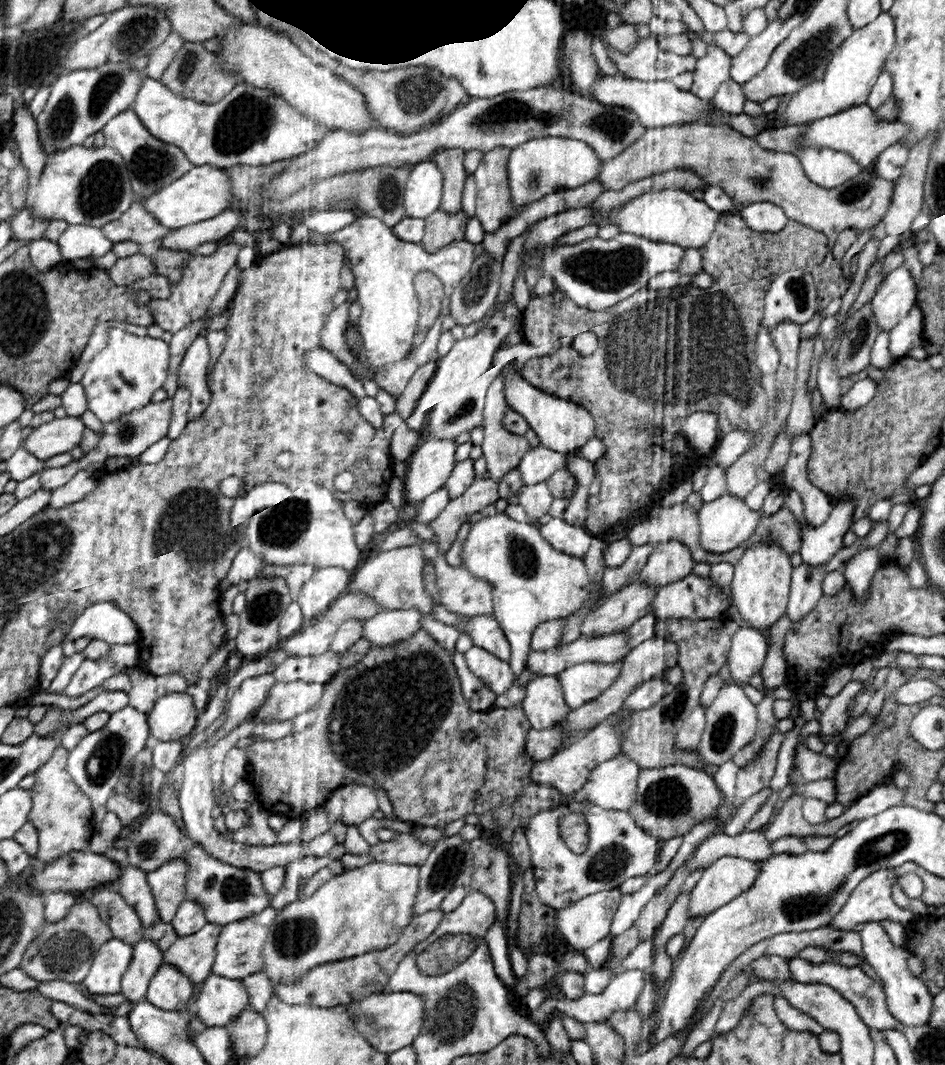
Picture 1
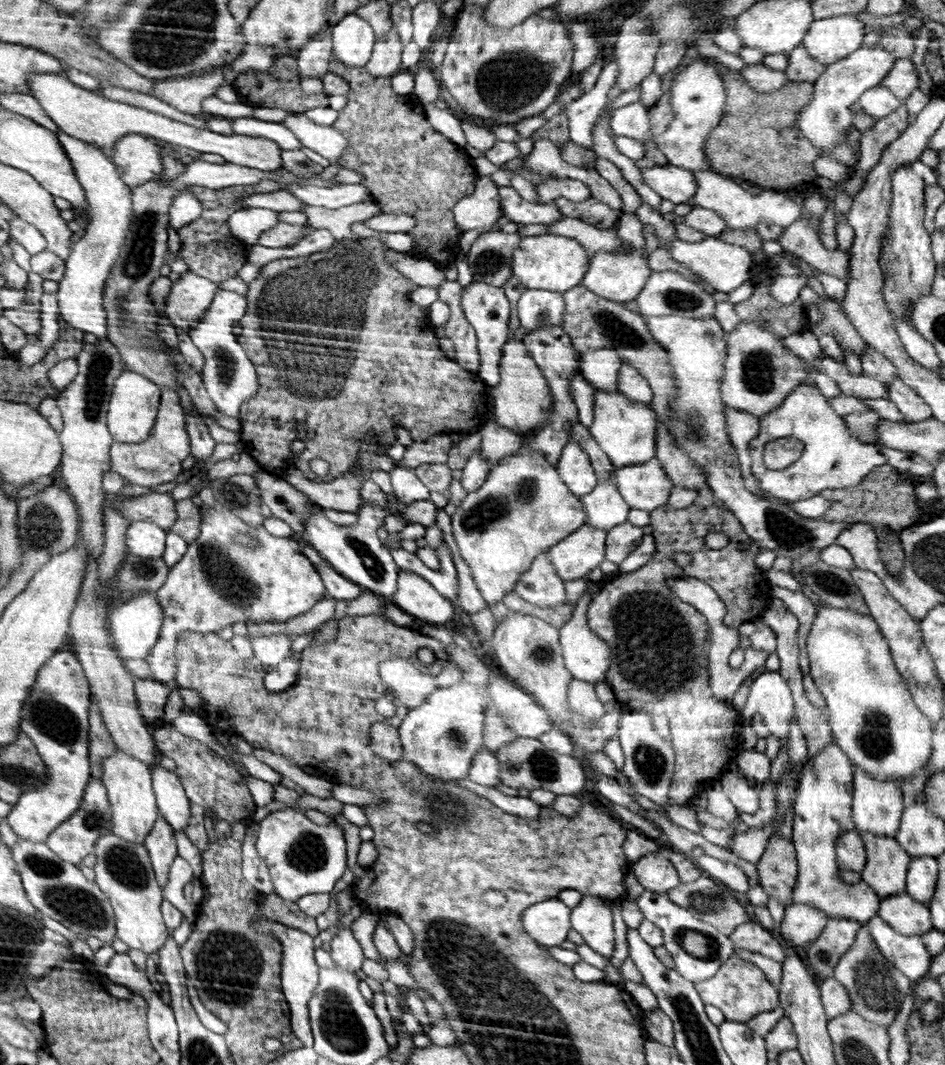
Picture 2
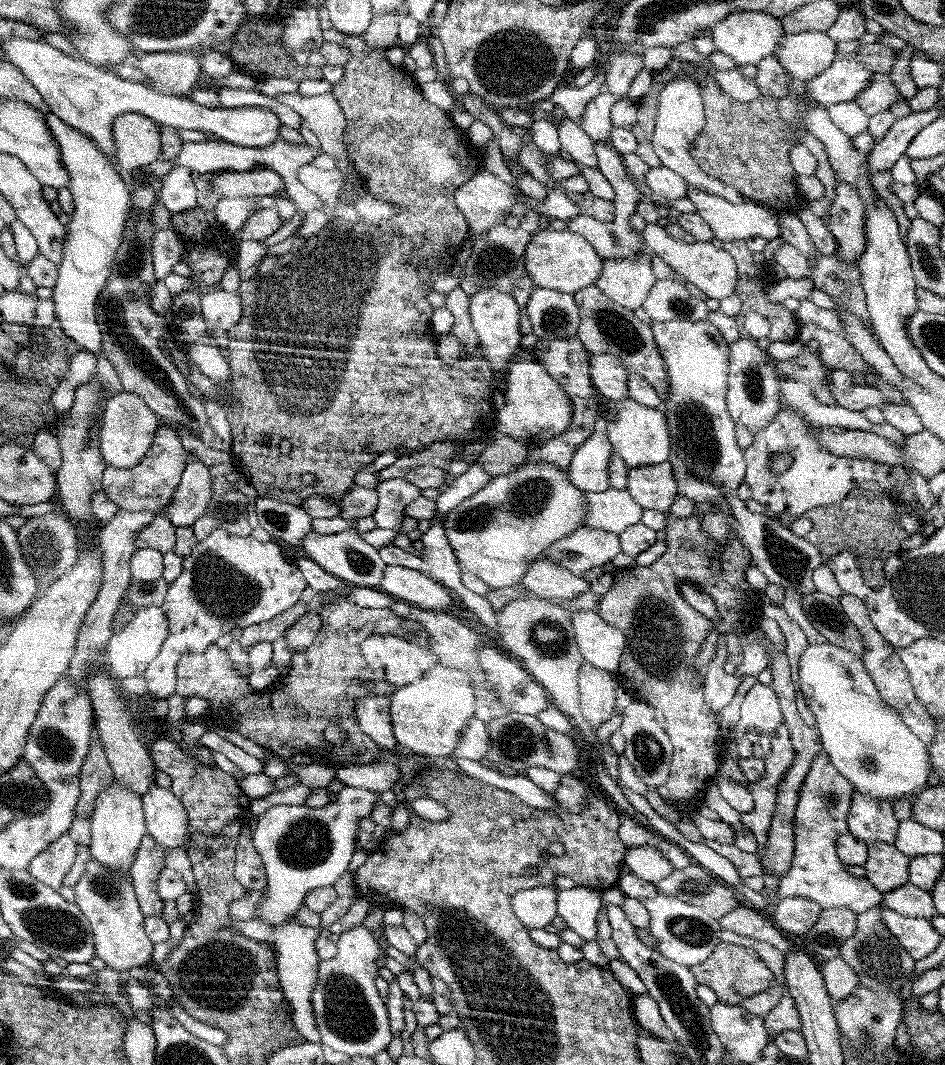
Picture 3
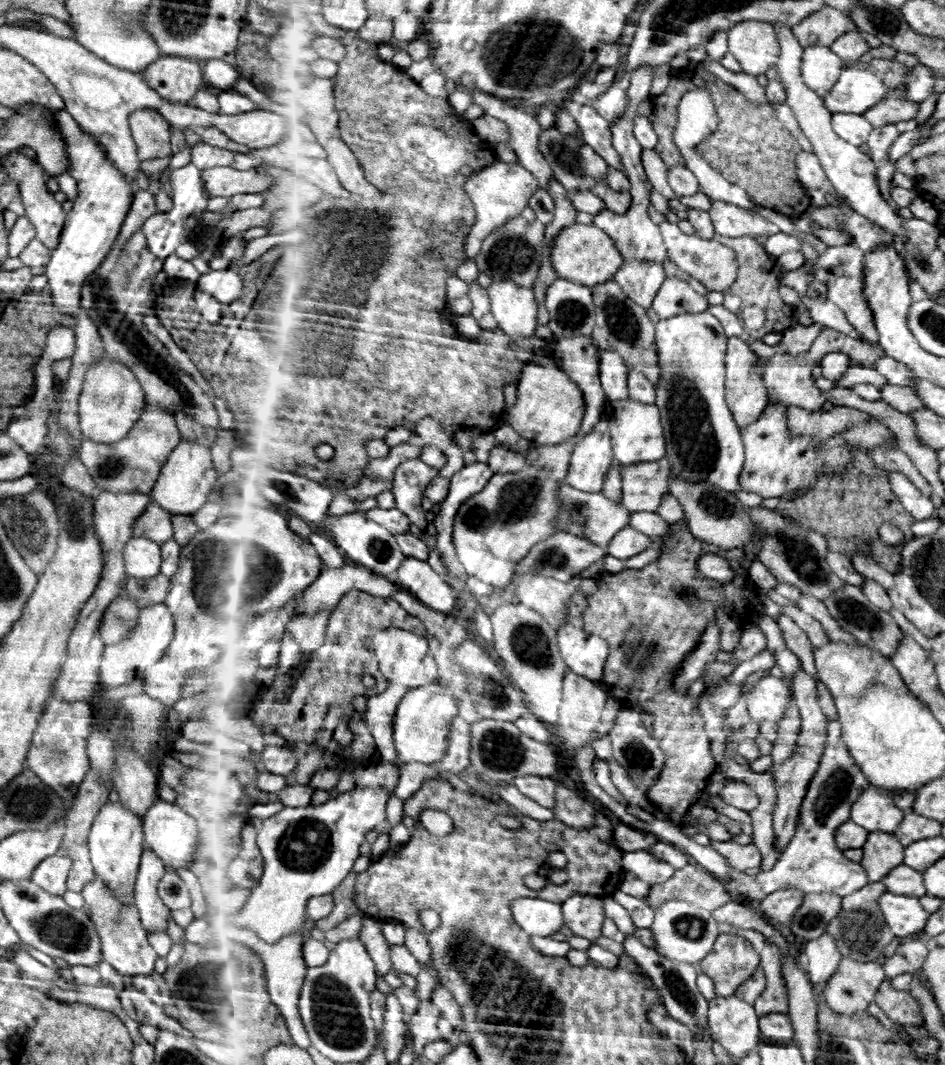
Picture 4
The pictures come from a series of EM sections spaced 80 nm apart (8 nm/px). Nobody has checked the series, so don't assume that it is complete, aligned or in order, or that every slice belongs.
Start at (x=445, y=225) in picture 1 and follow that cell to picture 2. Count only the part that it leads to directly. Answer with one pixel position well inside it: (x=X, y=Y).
(x=189, y=524)

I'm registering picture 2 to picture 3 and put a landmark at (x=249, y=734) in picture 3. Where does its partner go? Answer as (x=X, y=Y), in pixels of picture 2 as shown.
(x=256, y=738)

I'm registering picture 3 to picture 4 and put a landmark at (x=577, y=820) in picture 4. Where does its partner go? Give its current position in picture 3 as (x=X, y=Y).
(x=582, y=813)

